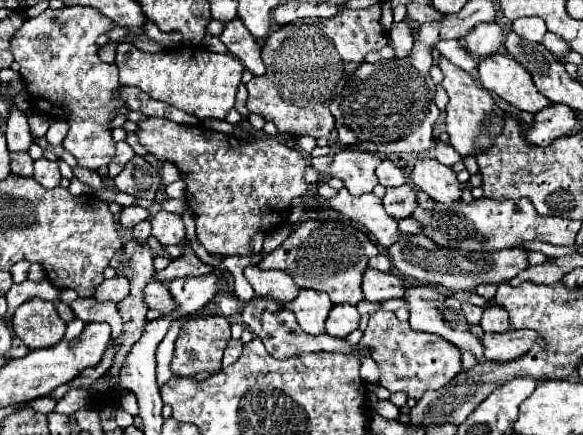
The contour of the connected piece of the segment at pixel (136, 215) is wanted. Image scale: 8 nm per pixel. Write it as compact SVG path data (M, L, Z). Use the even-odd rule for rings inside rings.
M131 205L131 207L123 207L121 211L121 217L119 217L119 223L127 229L135 227L137 223L149 219L149 211L145 207L139 207L139 205Z

